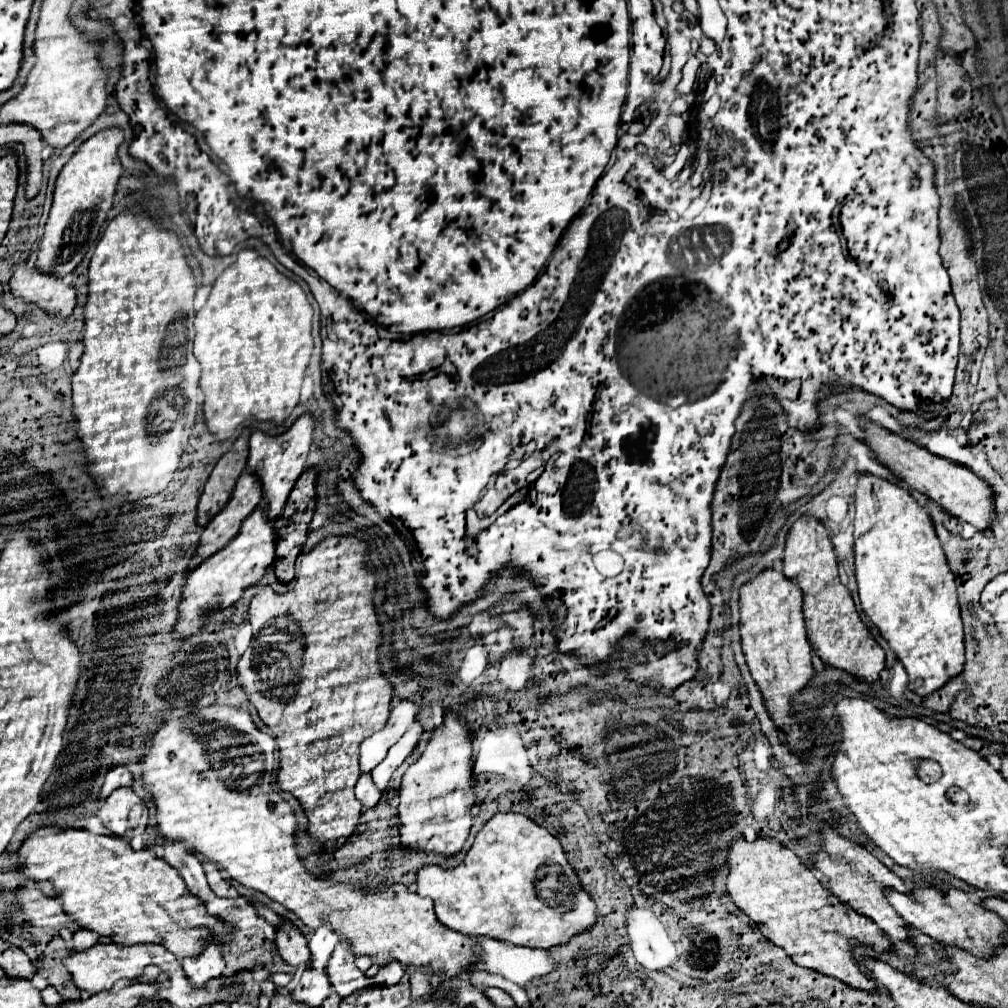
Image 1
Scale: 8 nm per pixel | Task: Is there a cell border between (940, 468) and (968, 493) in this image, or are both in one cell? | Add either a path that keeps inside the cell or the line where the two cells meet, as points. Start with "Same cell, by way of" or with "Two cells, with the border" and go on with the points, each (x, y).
Same cell, by way of (950, 486)

